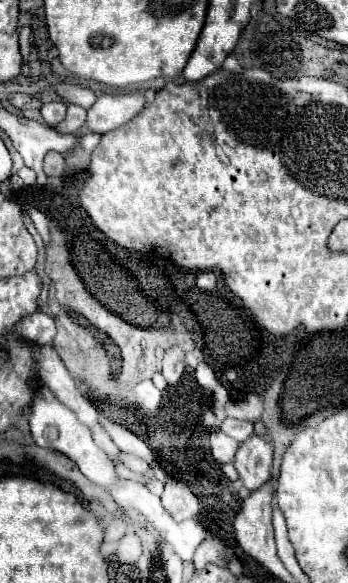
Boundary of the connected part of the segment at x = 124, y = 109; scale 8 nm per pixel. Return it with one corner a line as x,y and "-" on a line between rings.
102,94
88,110
86,124
92,132
102,134
132,120
144,108
142,94

